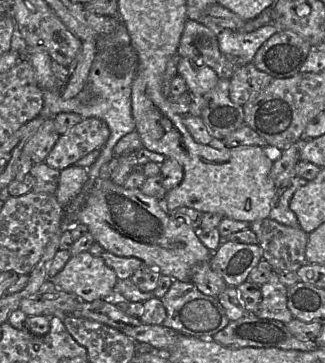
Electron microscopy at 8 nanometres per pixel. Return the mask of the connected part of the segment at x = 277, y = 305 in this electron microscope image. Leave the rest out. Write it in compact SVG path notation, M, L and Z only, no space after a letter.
M274 270L269 280L260 286L262 300L254 312L259 318L274 319L287 324L293 315L287 305L287 290Z

